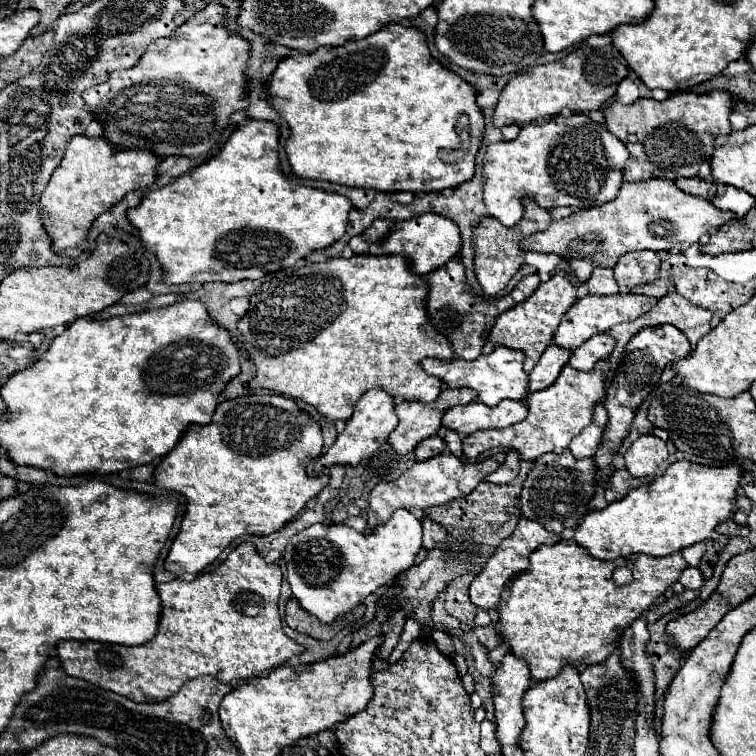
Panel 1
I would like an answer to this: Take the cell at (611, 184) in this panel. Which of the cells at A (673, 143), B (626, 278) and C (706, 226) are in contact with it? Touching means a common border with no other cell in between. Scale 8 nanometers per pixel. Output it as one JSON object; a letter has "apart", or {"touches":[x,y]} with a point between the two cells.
{"A":{"touches":[625,146]},"B":"apart","C":{"touches":[603,203]}}

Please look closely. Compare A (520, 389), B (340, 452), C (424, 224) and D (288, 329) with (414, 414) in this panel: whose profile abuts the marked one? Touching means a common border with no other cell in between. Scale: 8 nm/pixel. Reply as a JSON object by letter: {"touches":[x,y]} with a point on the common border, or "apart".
{"A":{"touches":[461,387]},"B":{"touches":[397,420]},"C":"apart","D":{"touches":[422,401]}}

